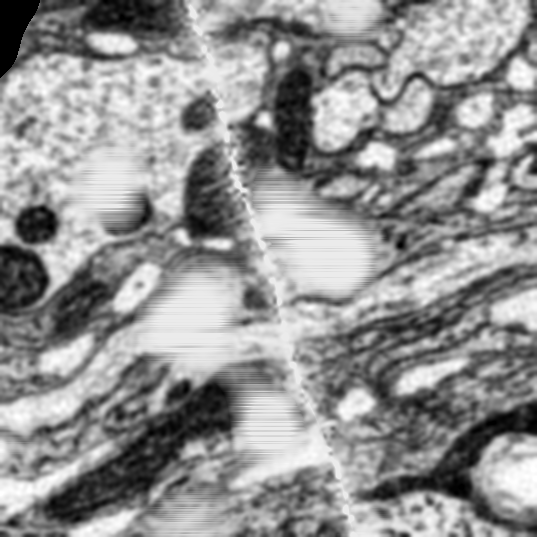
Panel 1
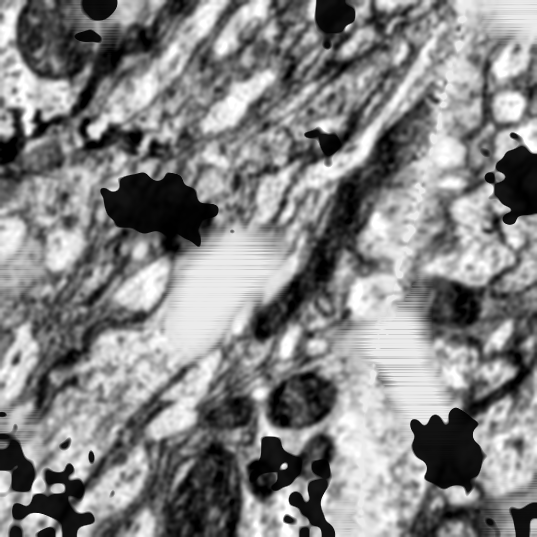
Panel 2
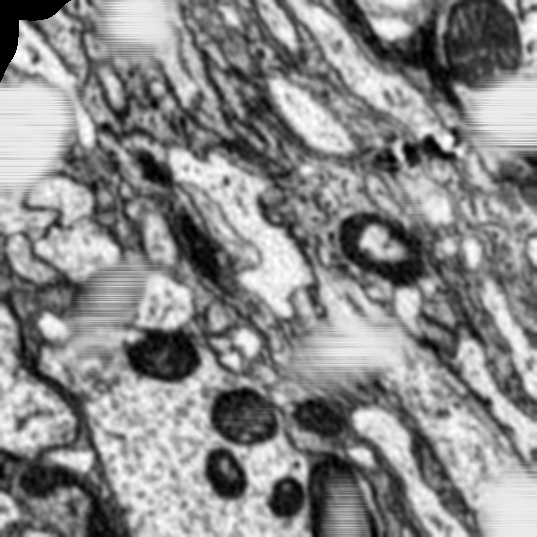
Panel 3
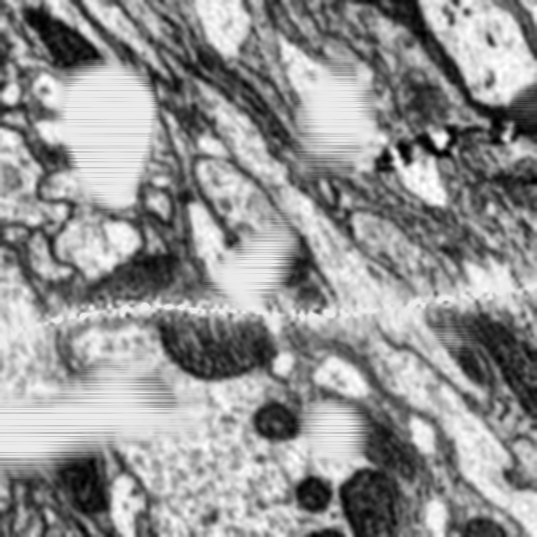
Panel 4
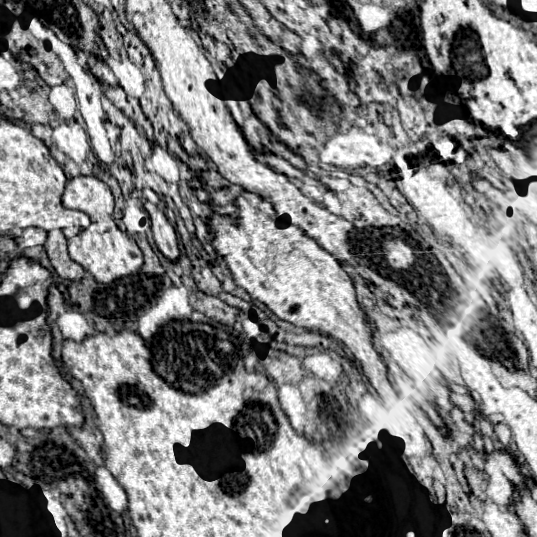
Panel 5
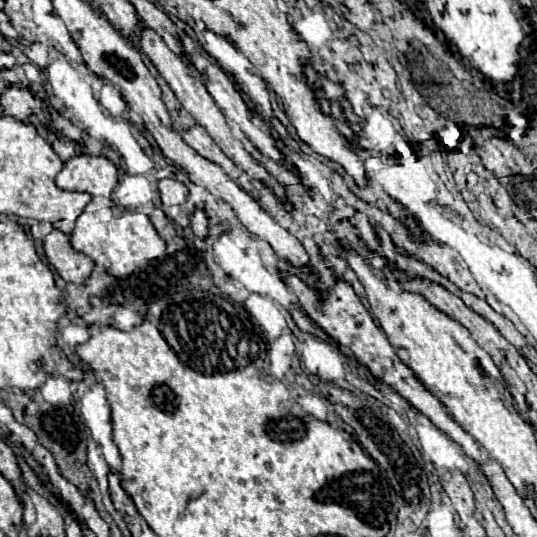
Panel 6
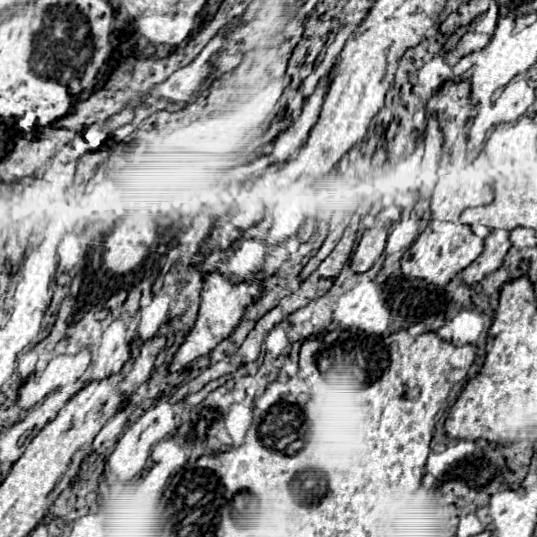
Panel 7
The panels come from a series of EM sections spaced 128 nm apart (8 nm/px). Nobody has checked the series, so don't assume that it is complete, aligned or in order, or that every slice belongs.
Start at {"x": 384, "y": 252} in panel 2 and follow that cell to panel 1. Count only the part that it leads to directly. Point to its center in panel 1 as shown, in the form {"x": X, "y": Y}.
{"x": 342, "y": 187}

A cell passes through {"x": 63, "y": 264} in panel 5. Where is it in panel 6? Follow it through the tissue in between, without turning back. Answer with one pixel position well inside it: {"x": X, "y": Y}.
{"x": 73, "y": 267}

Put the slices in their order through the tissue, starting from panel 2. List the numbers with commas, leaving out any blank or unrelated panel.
2, 3, 7, 5, 1, 4, 6

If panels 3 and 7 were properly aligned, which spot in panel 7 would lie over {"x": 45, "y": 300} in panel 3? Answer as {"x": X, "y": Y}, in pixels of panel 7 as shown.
{"x": 476, "y": 299}

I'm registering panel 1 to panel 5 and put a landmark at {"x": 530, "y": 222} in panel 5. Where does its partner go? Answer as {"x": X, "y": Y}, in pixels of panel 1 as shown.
{"x": 235, "y": 524}

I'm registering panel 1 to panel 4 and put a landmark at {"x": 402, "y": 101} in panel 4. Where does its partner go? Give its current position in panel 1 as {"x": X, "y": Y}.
{"x": 375, "y": 444}

